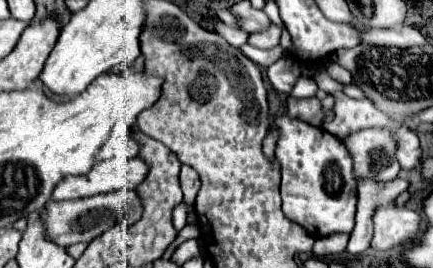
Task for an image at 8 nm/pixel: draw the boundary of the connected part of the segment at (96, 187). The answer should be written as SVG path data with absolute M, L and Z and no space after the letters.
M130 158L126 162L98 162L84 176L64 178L52 192L52 200L76 200L94 194L108 194L122 188L136 188L142 178L146 178L148 166L140 158Z

